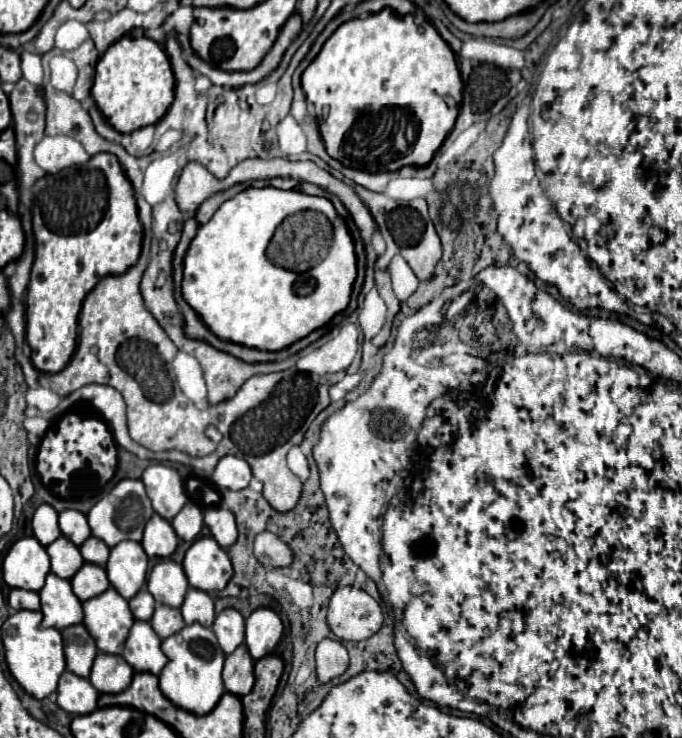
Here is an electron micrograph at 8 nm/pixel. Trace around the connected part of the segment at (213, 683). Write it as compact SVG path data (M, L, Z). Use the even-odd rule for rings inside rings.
M198 623L186 625L182 631L178 631L178 635L170 635L170 639L162 641L162 651L168 657L166 667L158 675L162 693L174 705L190 713L196 713L196 715L210 713L226 691L222 683L222 667L224 667L226 655L220 649L214 631Z

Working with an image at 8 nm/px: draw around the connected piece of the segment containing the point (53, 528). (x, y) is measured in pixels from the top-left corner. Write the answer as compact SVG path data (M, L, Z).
M40 505L32 517L32 529L34 529L34 537L46 547L50 545L54 539L58 539L62 535L60 527L58 527L58 513L54 507L50 505Z

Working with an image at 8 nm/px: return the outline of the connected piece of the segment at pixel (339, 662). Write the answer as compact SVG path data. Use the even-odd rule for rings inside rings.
M324 639L316 649L316 673L318 681L326 683L332 677L342 675L348 669L348 651L340 641Z

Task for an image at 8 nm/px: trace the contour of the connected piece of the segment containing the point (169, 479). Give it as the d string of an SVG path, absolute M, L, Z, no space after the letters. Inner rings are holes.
M150 465L142 473L146 493L152 501L152 507L164 519L172 519L186 503L186 491L180 473L170 465Z

